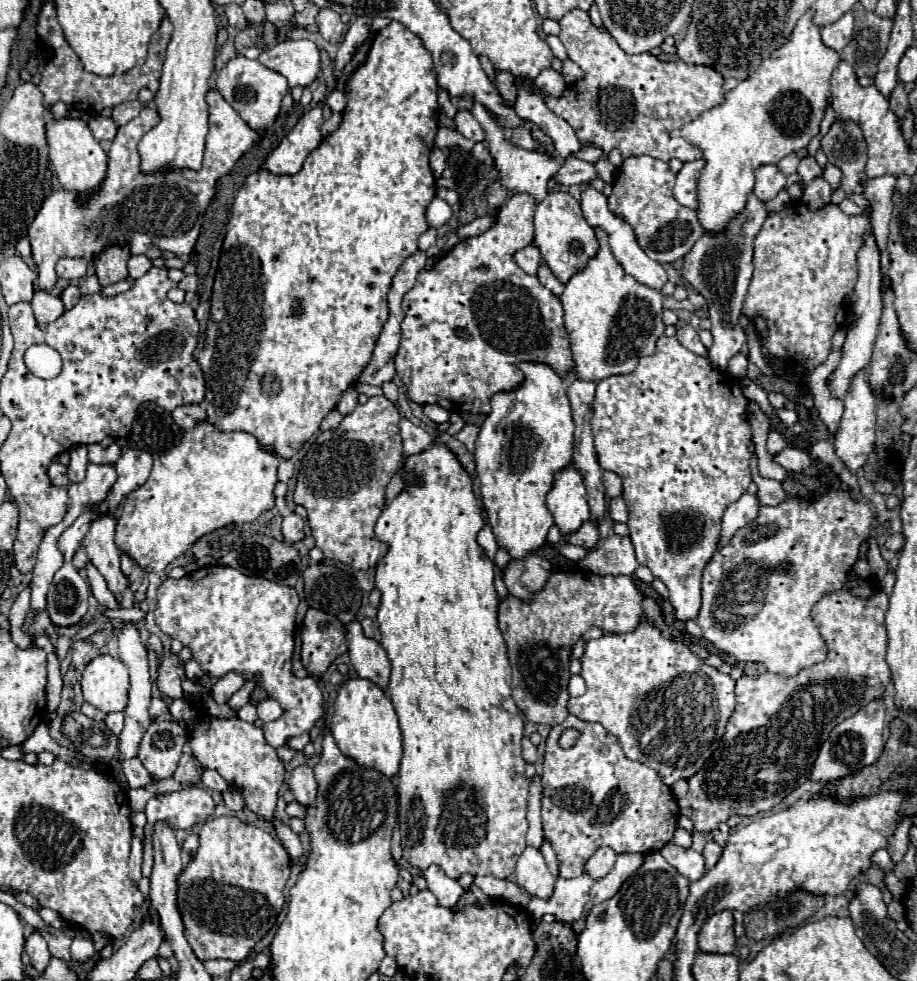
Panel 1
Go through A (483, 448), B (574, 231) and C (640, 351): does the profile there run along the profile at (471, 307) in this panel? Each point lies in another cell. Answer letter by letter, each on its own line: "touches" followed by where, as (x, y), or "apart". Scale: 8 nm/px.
A: touches (522, 378)
B: touches (533, 224)
C: touches (565, 334)

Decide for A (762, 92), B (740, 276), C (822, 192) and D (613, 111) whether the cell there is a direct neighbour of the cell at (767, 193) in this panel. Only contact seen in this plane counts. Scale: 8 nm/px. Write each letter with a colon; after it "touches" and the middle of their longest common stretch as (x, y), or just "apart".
A: touches (754, 173)
B: touches (757, 198)
C: apart
D: apart

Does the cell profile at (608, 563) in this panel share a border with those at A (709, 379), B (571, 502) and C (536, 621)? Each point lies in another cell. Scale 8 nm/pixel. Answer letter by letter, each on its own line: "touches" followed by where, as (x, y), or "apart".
A: touches (634, 549)
B: apart
C: touches (605, 574)

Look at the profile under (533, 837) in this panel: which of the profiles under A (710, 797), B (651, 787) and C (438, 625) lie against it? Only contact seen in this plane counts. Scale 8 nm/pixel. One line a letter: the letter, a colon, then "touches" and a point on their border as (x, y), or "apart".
A: apart
B: touches (540, 808)
C: touches (526, 813)

